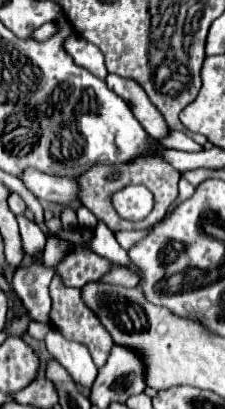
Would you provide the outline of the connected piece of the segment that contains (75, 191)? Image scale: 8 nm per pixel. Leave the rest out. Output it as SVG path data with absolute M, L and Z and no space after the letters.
M27 170L23 172L21 180L39 200L55 202L61 206L71 206L73 202L79 202L79 184L71 178L59 178L59 176Z

